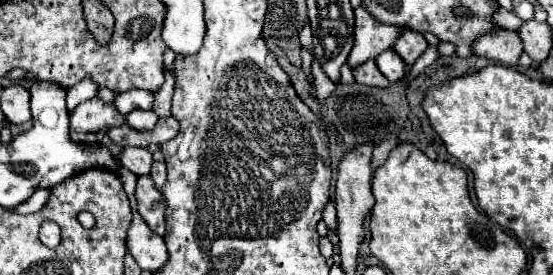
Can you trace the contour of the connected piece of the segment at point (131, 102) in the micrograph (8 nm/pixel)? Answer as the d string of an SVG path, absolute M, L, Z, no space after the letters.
M131 89L125 93L119 93L115 99L115 105L121 115L127 115L133 109L151 109L153 107L153 93L145 89Z

